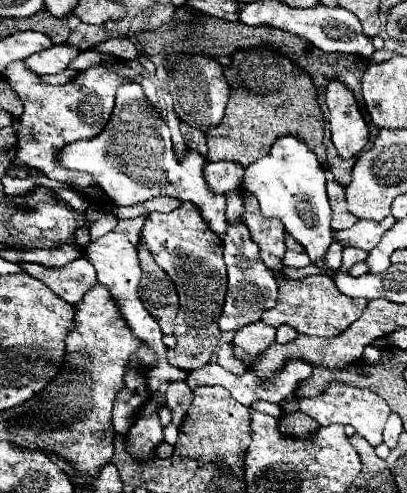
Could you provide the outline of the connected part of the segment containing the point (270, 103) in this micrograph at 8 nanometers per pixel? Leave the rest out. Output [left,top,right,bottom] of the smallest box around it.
[207,49,325,167]

